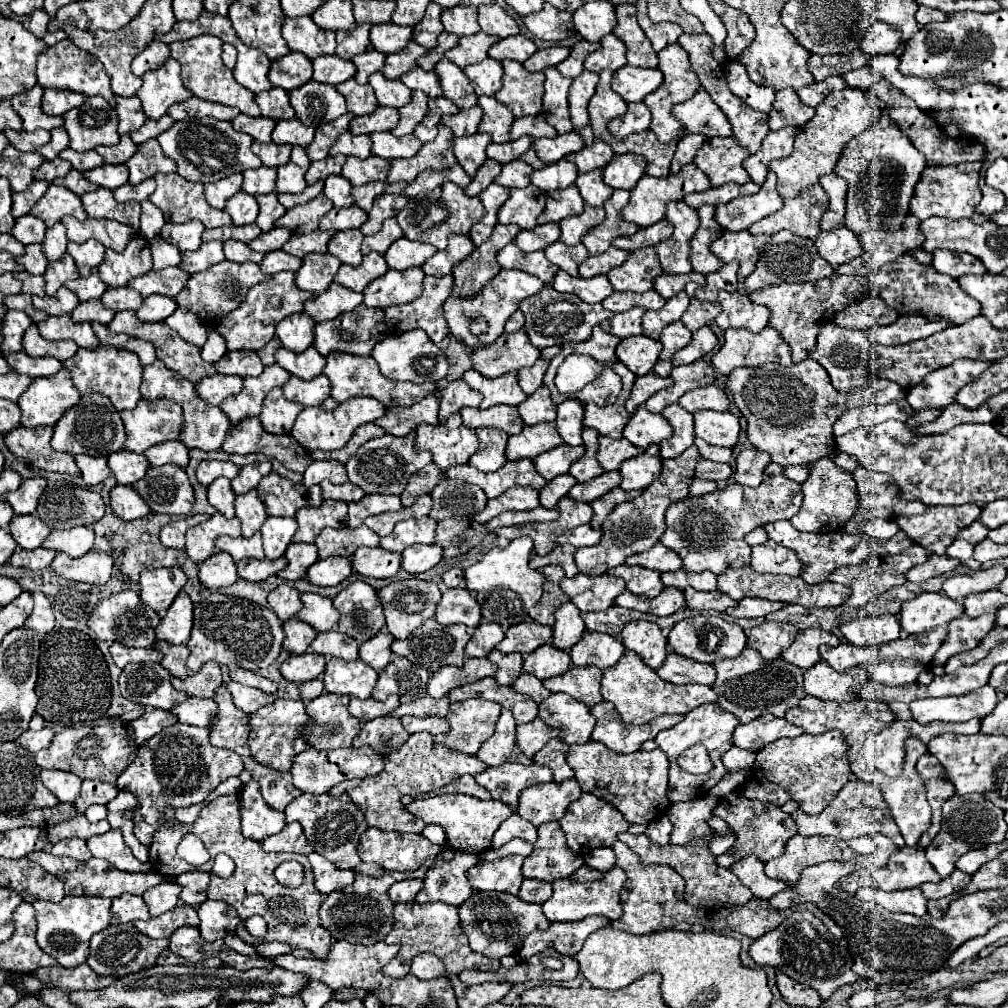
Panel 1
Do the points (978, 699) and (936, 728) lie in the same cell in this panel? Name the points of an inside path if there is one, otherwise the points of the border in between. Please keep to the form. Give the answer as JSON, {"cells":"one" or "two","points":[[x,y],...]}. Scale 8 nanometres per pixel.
{"cells":"two","points":[[913,719],[920,725],[927,725],[935,720],[944,720],[945,722],[952,723],[965,723],[973,718],[980,718],[981,720]]}

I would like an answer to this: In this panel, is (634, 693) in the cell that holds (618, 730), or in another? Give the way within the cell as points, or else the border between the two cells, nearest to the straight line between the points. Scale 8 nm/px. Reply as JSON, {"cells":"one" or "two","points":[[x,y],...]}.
{"cells":"two","points":[[603,700],[614,704],[615,712],[618,712],[619,716],[627,724],[645,725],[656,717],[665,714],[683,716]]}

